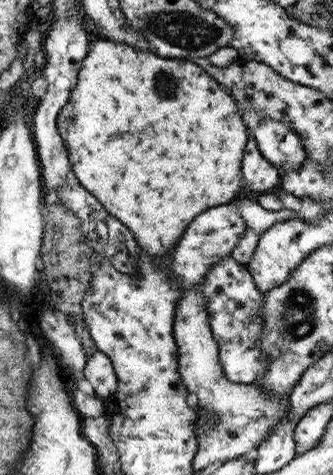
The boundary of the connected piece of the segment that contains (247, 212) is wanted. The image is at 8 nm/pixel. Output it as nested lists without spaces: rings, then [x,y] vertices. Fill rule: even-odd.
[[[244,198],[244,200],[237,200],[236,208],[243,216],[244,222],[249,229],[252,229],[258,237],[264,234],[276,222],[283,222],[296,218],[296,214],[292,210],[283,209],[278,212],[272,212],[257,207],[255,202]]]

